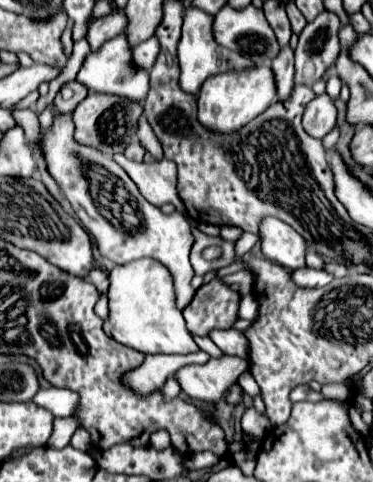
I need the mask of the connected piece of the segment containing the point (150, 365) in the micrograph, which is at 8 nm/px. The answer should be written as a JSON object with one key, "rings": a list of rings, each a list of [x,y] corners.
{"rings":[[[200,350],[188,355],[147,354],[143,364],[133,372],[125,374],[125,382],[139,394],[149,394],[157,388],[163,388],[165,380],[175,374],[185,364],[204,364],[210,356]]]}

